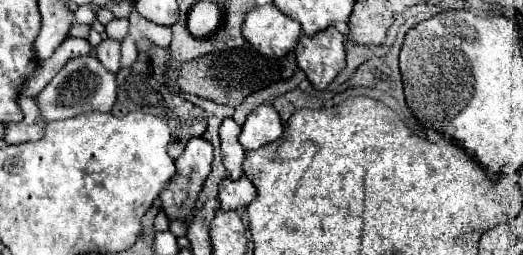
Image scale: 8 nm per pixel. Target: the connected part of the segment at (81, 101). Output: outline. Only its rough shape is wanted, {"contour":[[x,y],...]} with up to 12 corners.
{"contour":[[95,55],[65,67],[37,95],[43,121],[111,111],[115,75]]}

